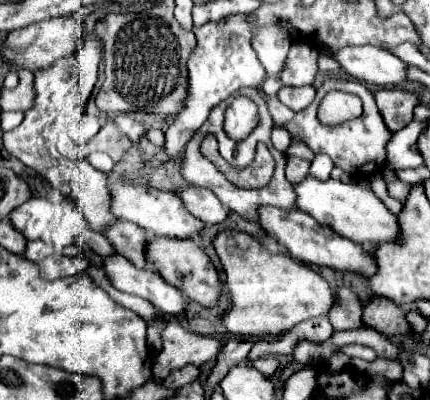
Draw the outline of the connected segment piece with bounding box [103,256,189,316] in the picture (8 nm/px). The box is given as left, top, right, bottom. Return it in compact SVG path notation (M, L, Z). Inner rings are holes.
M123 256L103 258L105 272L111 284L127 294L149 300L163 316L185 316L187 300L179 288L167 284L153 268L135 268Z

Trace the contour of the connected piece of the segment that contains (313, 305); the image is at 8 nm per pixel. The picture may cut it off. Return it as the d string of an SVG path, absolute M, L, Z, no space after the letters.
M223 230L213 246L227 272L227 292L231 294L233 308L223 316L223 324L233 336L279 338L301 320L329 314L337 300L327 280L315 270L285 252L269 252L247 232Z

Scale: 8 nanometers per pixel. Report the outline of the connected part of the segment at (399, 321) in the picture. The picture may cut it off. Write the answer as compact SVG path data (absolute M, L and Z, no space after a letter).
M373 298L363 308L363 322L373 326L383 336L405 336L409 332L409 324L405 320L405 314L399 310L397 304L393 304L387 298Z

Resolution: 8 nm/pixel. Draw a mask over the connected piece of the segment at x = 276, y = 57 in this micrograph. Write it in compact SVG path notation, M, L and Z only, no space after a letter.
M255 28L255 40L253 48L261 60L261 64L267 70L267 76L277 78L279 72L283 70L287 52L291 46L291 38L283 28Z

